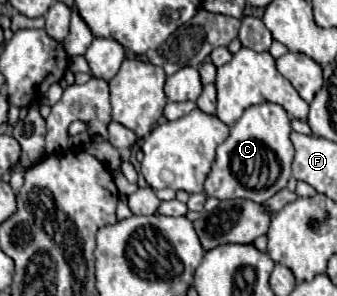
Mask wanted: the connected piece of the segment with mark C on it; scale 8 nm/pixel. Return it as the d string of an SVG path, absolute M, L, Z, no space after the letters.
M263 102L249 106L243 116L231 126L229 138L217 148L217 160L205 180L205 194L223 198L249 198L267 202L273 194L287 186L293 162L293 144L289 140L291 124L283 106Z

